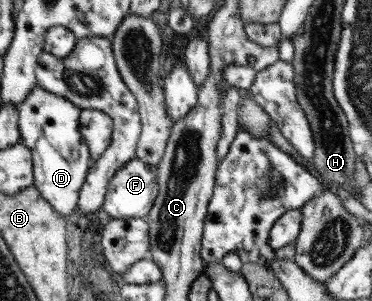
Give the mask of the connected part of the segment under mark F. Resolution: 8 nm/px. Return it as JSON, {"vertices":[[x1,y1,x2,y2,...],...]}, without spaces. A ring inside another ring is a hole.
{"vertices":[[133,157,108,182,104,211,114,219,145,218,158,196,157,166]]}

